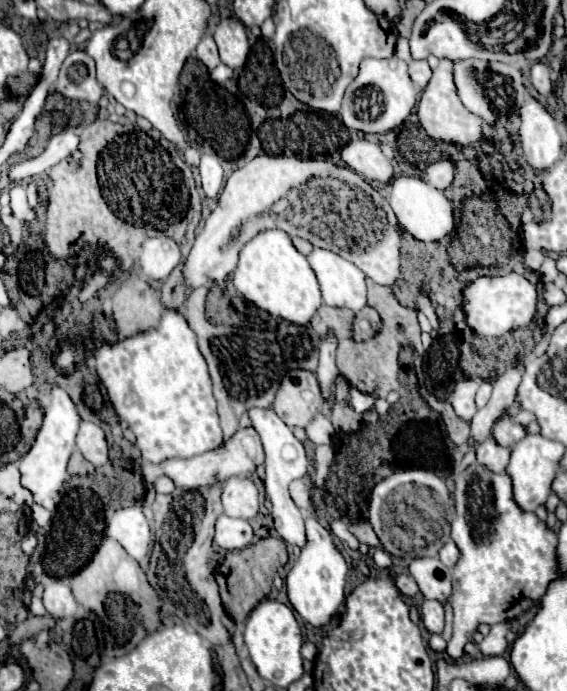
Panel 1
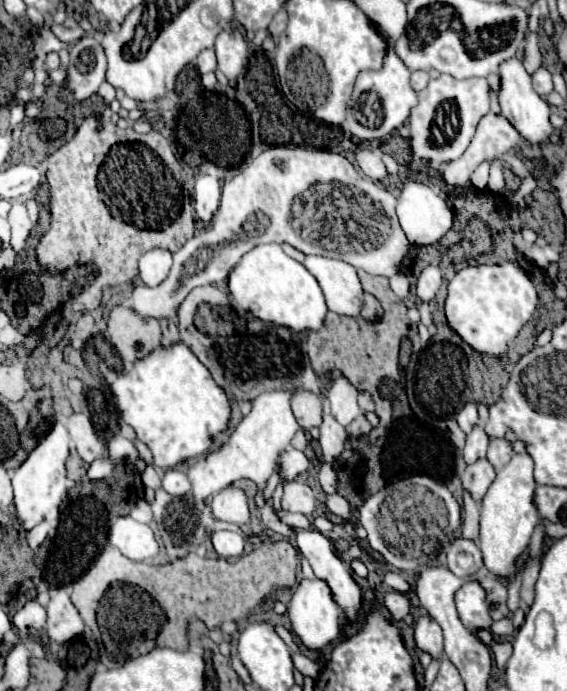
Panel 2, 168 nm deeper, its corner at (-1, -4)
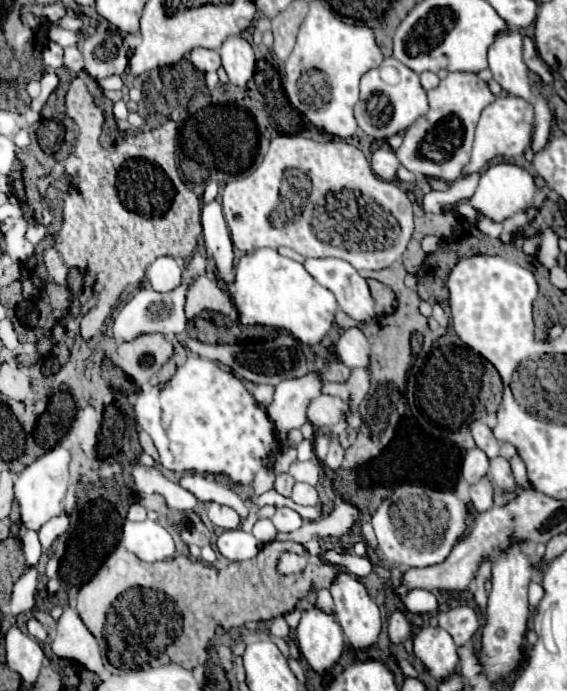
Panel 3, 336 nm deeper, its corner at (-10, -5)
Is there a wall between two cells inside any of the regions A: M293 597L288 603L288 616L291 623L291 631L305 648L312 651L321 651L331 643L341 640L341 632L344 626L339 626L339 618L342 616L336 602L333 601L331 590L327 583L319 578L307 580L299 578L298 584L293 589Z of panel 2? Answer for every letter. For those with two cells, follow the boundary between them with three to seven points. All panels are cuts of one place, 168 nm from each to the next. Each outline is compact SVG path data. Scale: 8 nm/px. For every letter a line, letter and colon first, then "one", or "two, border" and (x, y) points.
A: one

